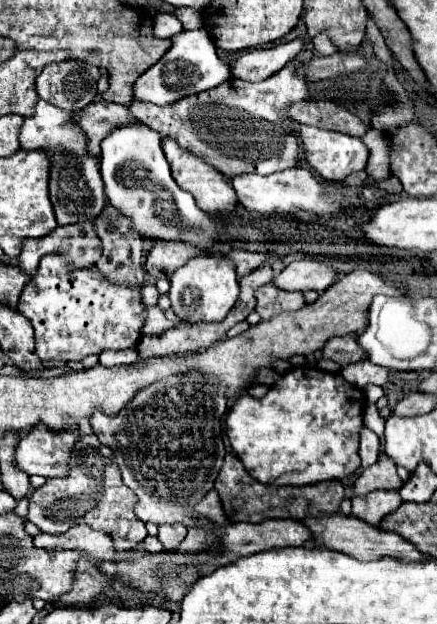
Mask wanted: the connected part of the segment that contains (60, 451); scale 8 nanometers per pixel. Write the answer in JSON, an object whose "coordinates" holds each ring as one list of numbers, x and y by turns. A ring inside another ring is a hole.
{"coordinates":[[66,420,64,430,50,430,46,424,36,424,28,434,20,438,20,444,16,448,16,466,22,468,28,476,38,474,44,478,66,478,68,476,68,458,74,450,74,444,80,440,80,426,74,420]]}

